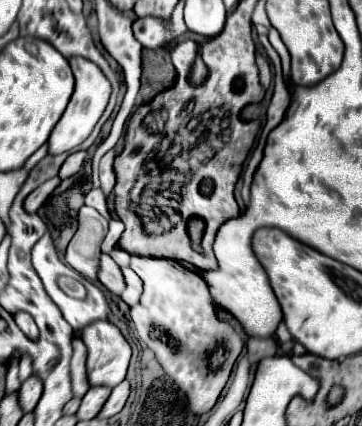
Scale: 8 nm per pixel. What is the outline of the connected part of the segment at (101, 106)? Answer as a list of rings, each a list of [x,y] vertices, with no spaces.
[[[72,56],[68,62],[70,62],[74,78],[76,78],[76,90],[72,94],[72,100],[70,100],[64,116],[56,124],[56,130],[52,130],[52,136],[48,140],[48,152],[50,154],[70,152],[72,148],[80,146],[90,136],[96,122],[104,114],[104,110],[108,106],[108,100],[110,100],[110,94],[112,94],[110,80],[104,76],[104,72],[92,60],[82,58],[82,56]]]

